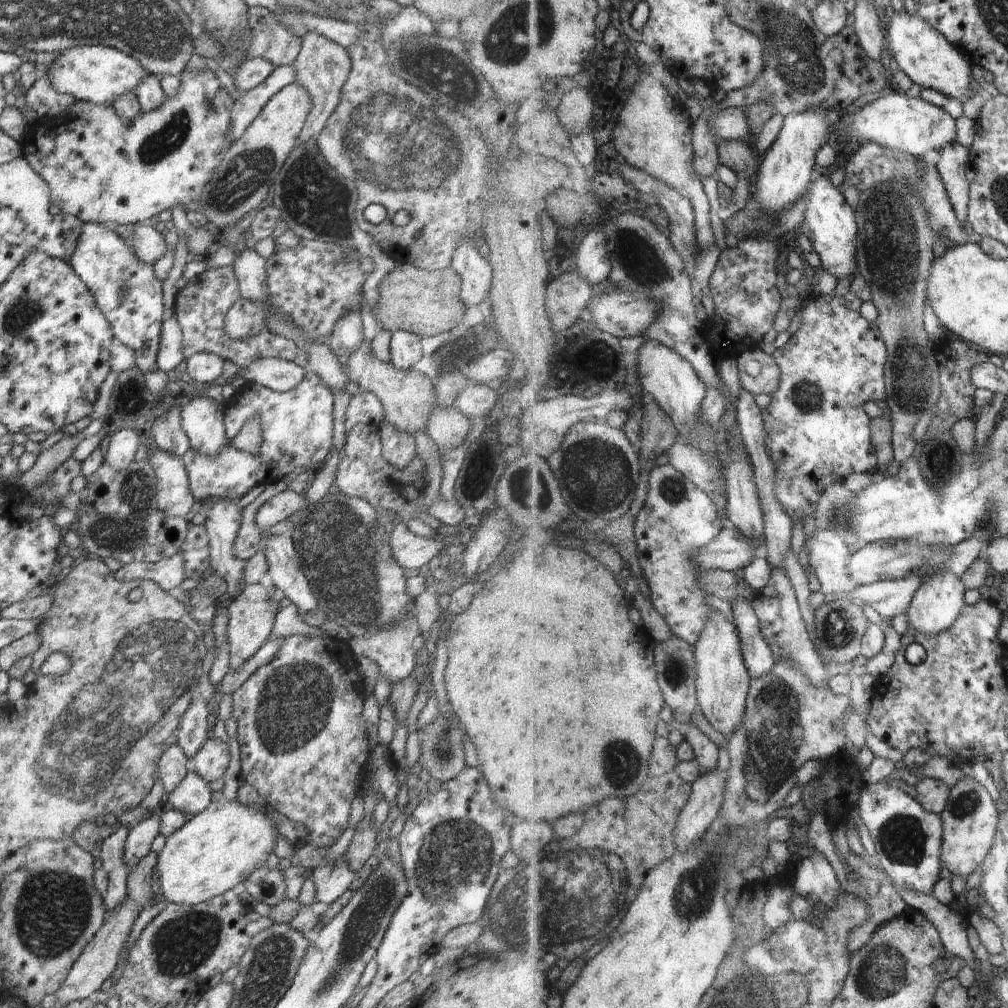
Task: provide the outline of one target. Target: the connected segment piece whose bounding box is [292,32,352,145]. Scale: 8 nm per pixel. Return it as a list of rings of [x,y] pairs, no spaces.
[[[308,32],[302,37],[301,49],[292,65],[297,78],[295,82],[300,83],[308,91],[313,104],[313,109],[307,116],[307,121],[298,137],[297,144],[300,145],[317,137],[326,126],[328,118],[338,106],[341,90],[352,68],[352,61],[343,46],[333,43],[325,36]]]

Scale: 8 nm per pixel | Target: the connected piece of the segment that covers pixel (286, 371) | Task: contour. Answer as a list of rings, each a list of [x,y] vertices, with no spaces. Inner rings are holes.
[[[259,358],[242,370],[242,376],[251,383],[276,392],[291,391],[297,387],[306,370],[292,361],[275,358]]]

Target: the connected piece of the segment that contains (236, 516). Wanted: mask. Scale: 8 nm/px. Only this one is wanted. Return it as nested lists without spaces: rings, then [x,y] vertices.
[[[218,499],[208,504],[204,526],[209,538],[209,563],[215,572],[224,578],[234,571],[243,571],[246,560],[234,556],[234,540],[240,528],[243,512],[237,500]]]

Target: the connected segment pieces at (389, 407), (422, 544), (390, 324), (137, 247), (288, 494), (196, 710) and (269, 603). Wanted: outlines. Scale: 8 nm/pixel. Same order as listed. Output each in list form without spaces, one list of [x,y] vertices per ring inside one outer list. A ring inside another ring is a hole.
[[[366,340],[362,341],[360,348],[351,354],[345,362],[349,368],[350,380],[358,384],[360,390],[373,392],[383,406],[383,418],[387,423],[394,425],[398,430],[407,432],[409,435],[414,435],[416,432],[424,431],[427,427],[430,413],[437,406],[437,396],[435,386],[432,384],[428,376],[420,371],[413,369],[398,370],[395,369],[390,363],[378,360],[372,356],[371,342]]]
[[[402,521],[389,534],[392,556],[404,569],[419,568],[444,552],[443,540],[434,540],[412,533]]]
[[[397,263],[392,272],[389,272],[382,280],[379,286],[379,304],[378,312],[374,316],[380,329],[393,331],[406,331],[417,334],[418,336],[436,336],[440,332],[448,332],[454,326],[460,324],[464,318],[465,304],[460,300],[461,276],[452,266],[439,271],[428,271],[426,269],[416,268],[413,264]]]
[[[155,222],[136,223],[133,240],[130,242],[137,257],[146,264],[158,262],[166,254],[167,246],[164,242],[161,228],[155,227]]]
[[[290,489],[275,494],[268,502],[265,502],[255,514],[255,523],[262,532],[266,532],[280,521],[286,521],[295,512],[301,512],[308,508],[305,494],[298,494]]]
[[[202,696],[192,698],[189,707],[182,715],[179,727],[172,740],[180,746],[188,760],[193,759],[201,746],[211,737],[208,729],[208,704]]]
[[[261,583],[246,585],[244,590],[232,600],[231,604],[227,607],[229,618],[227,643],[229,644],[230,670],[237,670],[238,666],[251,656],[254,656],[254,653],[272,636],[275,616],[283,602],[275,585],[265,586]]]

